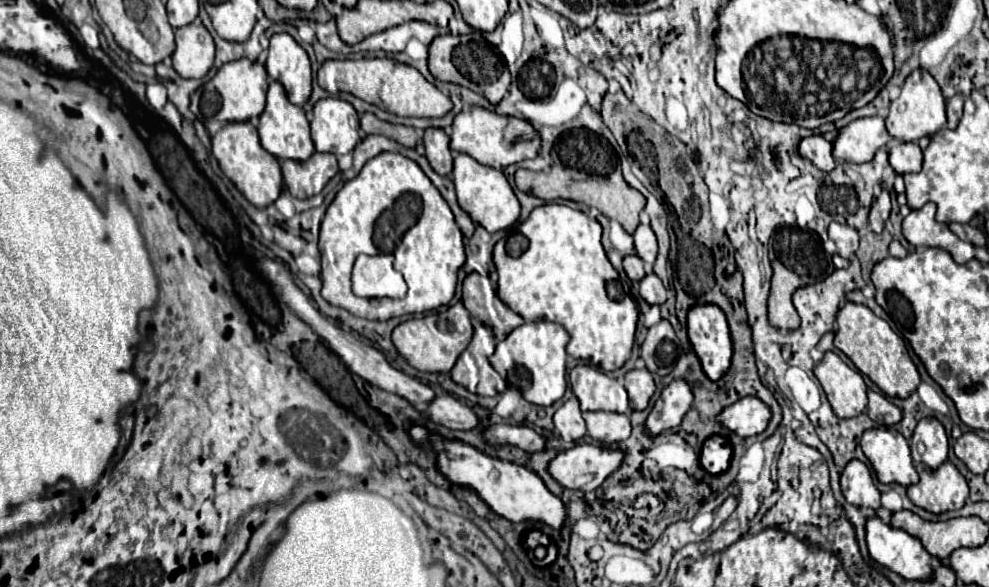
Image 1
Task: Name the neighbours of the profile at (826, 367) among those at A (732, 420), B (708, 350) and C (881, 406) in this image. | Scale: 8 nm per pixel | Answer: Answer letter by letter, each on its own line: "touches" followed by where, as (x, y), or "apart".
A: apart
B: apart
C: touches (867, 400)

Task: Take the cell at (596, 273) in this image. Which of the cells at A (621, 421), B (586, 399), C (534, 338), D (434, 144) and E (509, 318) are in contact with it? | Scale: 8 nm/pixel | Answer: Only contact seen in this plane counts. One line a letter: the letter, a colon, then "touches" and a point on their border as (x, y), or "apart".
A: apart
B: touches (593, 366)
C: touches (561, 325)
D: apart
E: touches (512, 309)

